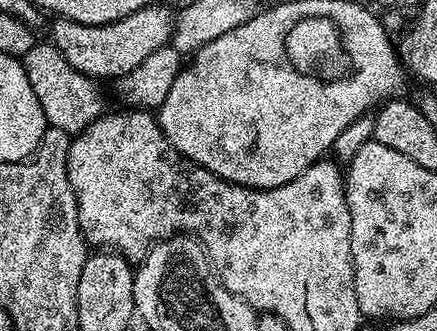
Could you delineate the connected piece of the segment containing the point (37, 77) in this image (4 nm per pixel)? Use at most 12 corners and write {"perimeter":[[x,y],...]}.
{"perimeter":[[52,42],[23,55],[49,127],[79,133],[105,114],[97,80]]}

